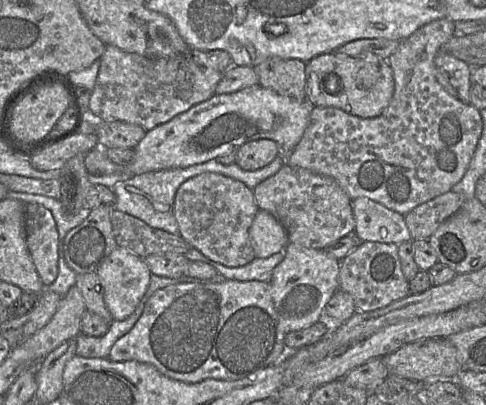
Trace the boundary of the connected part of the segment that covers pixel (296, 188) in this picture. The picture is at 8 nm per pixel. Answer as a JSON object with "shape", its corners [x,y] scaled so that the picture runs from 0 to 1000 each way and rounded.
{"shape":[[[586,402],[568,430],[533,452],[521,481],[533,519],[558,526],[584,558],[597,600],[665,617],[728,578],[722,491],[681,437]]]}

